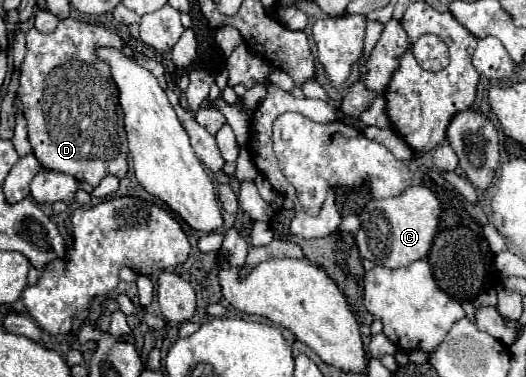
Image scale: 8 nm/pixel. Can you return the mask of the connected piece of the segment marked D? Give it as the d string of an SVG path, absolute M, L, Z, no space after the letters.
M73 17L59 21L57 29L49 35L39 33L37 29L27 31L27 55L19 79L19 97L23 103L23 115L29 125L29 143L33 147L33 155L45 169L73 175L77 181L87 181L93 187L97 187L105 175L115 175L123 179L127 175L129 155L123 115L119 107L119 87L115 87L115 81L111 79L111 67L107 67L107 63L97 57L99 47L119 47L123 55L131 55L131 59L135 59L141 67L147 67L147 71L157 77L159 85L167 89L165 69L157 59L137 53L131 45L127 45L119 35L111 33L109 29L99 25L87 25Z

